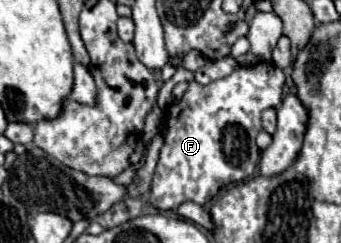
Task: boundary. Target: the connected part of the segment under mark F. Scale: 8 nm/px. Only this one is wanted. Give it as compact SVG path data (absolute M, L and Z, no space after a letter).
M271 63L239 65L231 75L209 85L189 83L181 101L169 107L165 145L151 181L149 205L157 211L177 209L185 201L205 205L223 185L247 179L259 163L255 135L261 131L261 113L281 105L285 73Z

